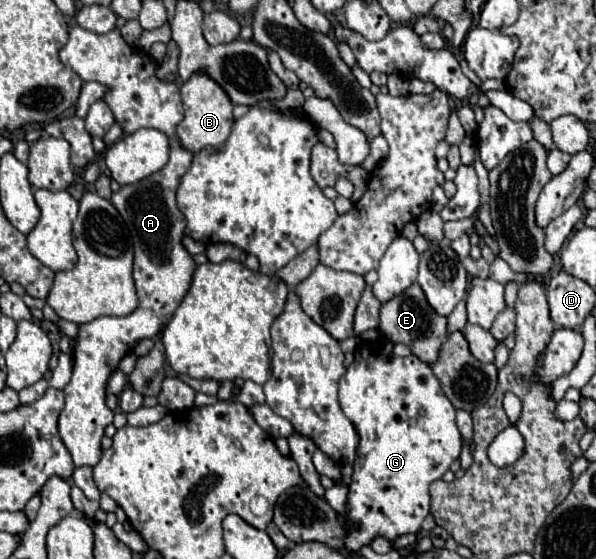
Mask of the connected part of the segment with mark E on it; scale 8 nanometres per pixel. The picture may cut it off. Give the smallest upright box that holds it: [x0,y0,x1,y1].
[380,284,448,364]

